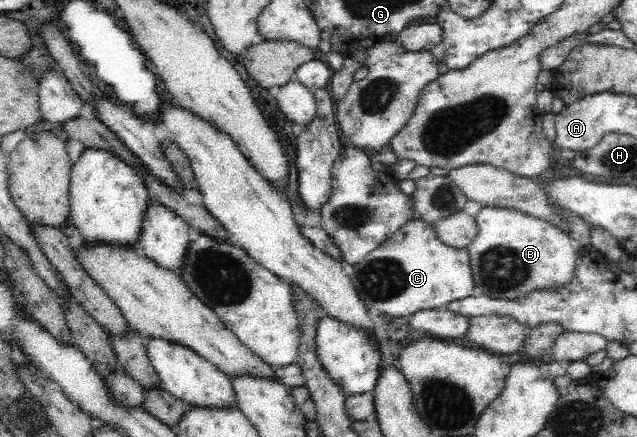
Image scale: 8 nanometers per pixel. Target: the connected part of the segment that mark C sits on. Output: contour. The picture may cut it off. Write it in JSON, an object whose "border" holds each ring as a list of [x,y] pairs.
{"border":[[[423,219],[407,222],[381,246],[367,254],[361,262],[355,263],[350,279],[367,309],[375,308],[382,314],[391,314],[391,316],[405,316],[427,308],[429,310],[445,308],[450,302],[471,296],[475,290],[468,247],[449,246],[443,242],[443,239],[437,237],[433,223]]]}

